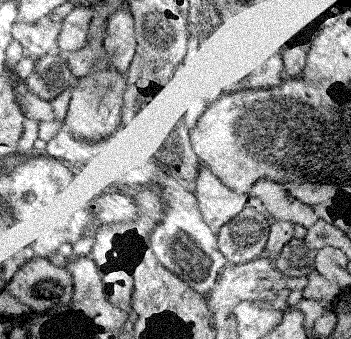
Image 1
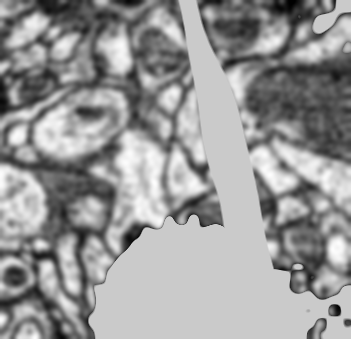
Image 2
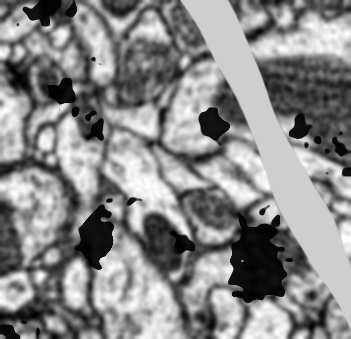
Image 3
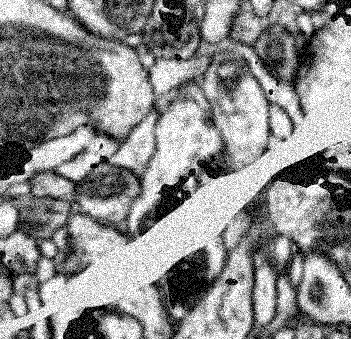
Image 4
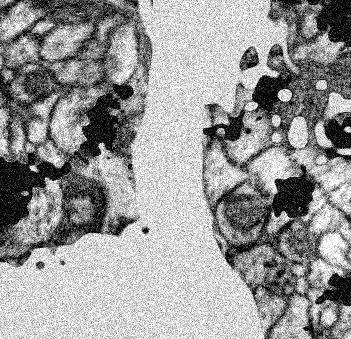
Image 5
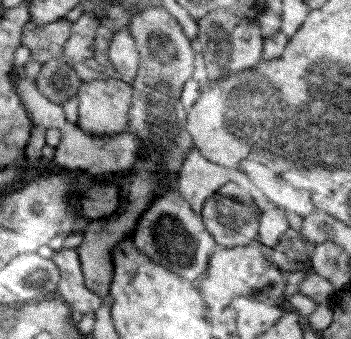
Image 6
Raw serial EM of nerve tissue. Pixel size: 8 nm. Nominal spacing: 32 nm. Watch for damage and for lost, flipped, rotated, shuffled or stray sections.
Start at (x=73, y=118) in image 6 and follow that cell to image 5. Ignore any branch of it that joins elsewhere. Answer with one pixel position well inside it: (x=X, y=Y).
(x=42, y=109)

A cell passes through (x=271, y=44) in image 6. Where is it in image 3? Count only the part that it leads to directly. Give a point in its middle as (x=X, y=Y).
(x=283, y=12)

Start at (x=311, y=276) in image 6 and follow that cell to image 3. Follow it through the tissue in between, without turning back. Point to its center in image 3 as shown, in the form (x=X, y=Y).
(x=309, y=288)

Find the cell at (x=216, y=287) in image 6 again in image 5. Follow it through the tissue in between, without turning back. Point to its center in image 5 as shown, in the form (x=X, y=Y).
(x=263, y=265)

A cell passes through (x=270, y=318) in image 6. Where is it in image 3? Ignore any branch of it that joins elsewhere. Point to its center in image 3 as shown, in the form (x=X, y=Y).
(x=228, y=312)

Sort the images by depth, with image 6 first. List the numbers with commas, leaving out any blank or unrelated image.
6, 1, 5, 2, 4, 3

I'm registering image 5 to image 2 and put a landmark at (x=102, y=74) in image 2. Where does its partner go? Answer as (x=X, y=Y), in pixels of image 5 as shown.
(x=102, y=76)

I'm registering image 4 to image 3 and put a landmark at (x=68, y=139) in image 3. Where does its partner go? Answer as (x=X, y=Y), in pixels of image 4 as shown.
(x=253, y=111)

